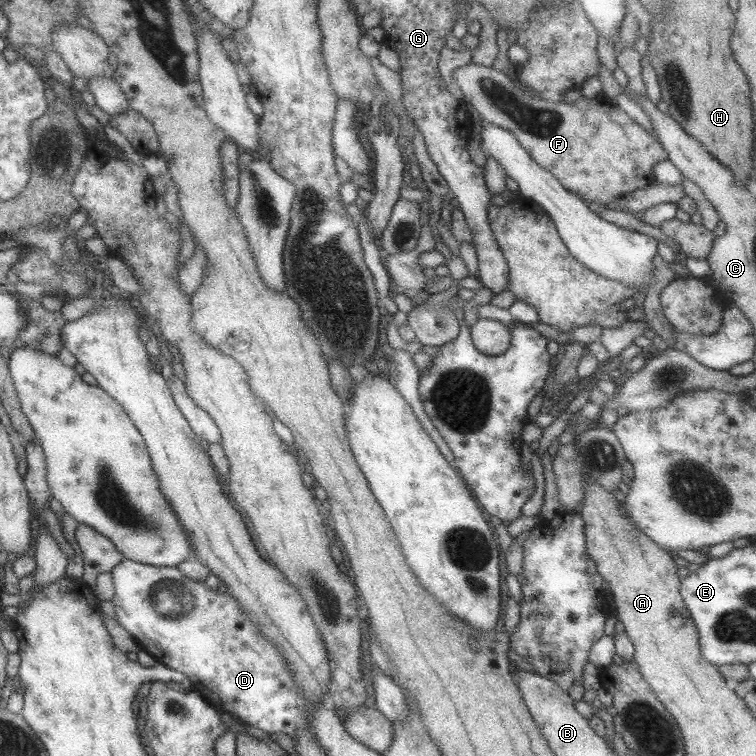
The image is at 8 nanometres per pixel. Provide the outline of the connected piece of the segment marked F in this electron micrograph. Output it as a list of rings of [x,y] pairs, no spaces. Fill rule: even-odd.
[[[470,61],[462,67],[453,69],[451,73],[453,82],[464,95],[463,101],[472,105],[485,124],[509,129],[513,137],[517,139],[517,143],[529,153],[537,165],[548,170],[562,188],[587,204],[594,202],[606,206],[622,195],[645,187],[652,181],[653,164],[667,159],[667,153],[661,147],[655,133],[647,133],[643,127],[631,120],[626,112],[623,112],[602,93],[593,98],[582,96],[572,103],[543,101],[539,97],[524,94],[523,90],[517,88],[505,73],[490,66]]]

